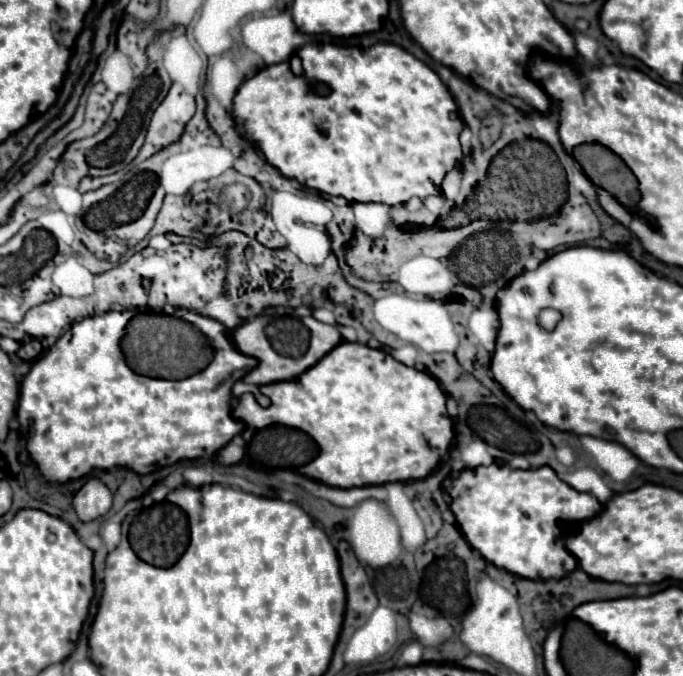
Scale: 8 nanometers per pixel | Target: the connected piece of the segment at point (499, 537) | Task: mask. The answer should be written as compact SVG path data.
M498 464L478 466L478 472L476 470L460 472L448 494L452 496L452 512L456 514L456 520L470 546L476 548L494 566L504 568L528 580L538 580L538 578L560 580L566 574L574 572L578 562L564 546L562 522L564 520L586 522L598 516L604 508L596 496L586 492L576 492L572 486L562 482L550 466L542 466L536 470L510 470L508 466L498 466Z

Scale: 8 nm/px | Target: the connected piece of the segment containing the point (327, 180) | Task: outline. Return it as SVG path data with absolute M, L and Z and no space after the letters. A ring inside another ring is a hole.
M312 42L306 44L304 48L300 48L298 52L302 64L304 64L304 76L294 76L290 70L288 62L282 64L274 64L274 66L266 66L264 70L260 70L256 76L248 78L236 98L234 98L234 116L236 122L242 124L246 128L246 138L254 140L258 144L258 148L264 152L266 160L276 166L286 178L296 178L302 186L308 188L316 188L322 194L328 196L342 196L348 202L384 202L384 204L404 204L408 202L412 196L418 196L420 200L426 200L426 196L430 194L442 194L442 180L444 176L462 164L462 146L460 146L460 132L464 128L460 110L456 106L454 96L450 94L450 90L446 88L446 84L440 80L440 76L426 66L422 60L414 58L410 52L406 52L404 48L396 46L396 44L374 44L370 48L356 48L356 46L336 46L336 44L322 44L322 42ZM314 82L324 82L332 88L330 96L312 96L310 84Z

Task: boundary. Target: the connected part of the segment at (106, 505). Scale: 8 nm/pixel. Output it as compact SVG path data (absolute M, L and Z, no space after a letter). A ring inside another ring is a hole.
M90 478L74 496L74 508L82 522L104 516L112 506L112 492L98 478Z

